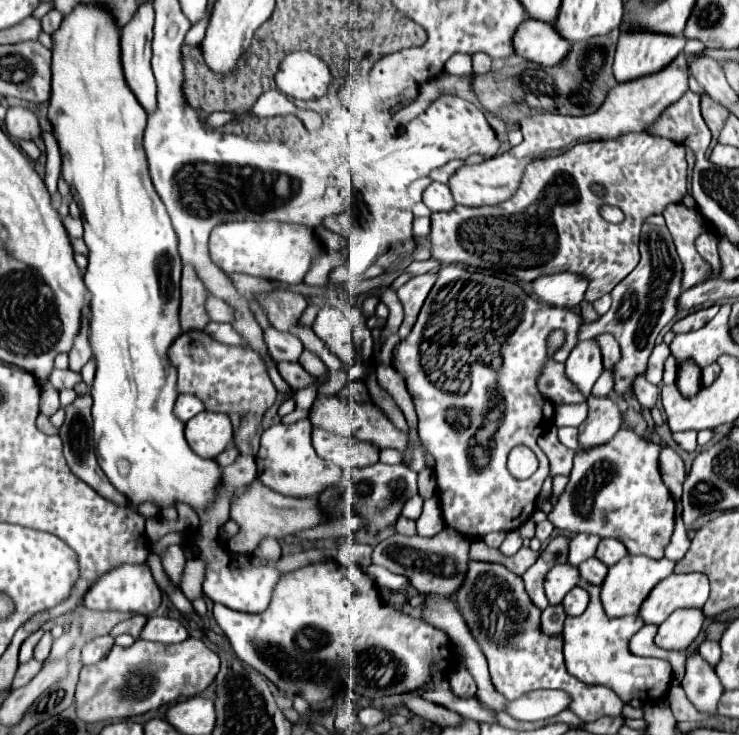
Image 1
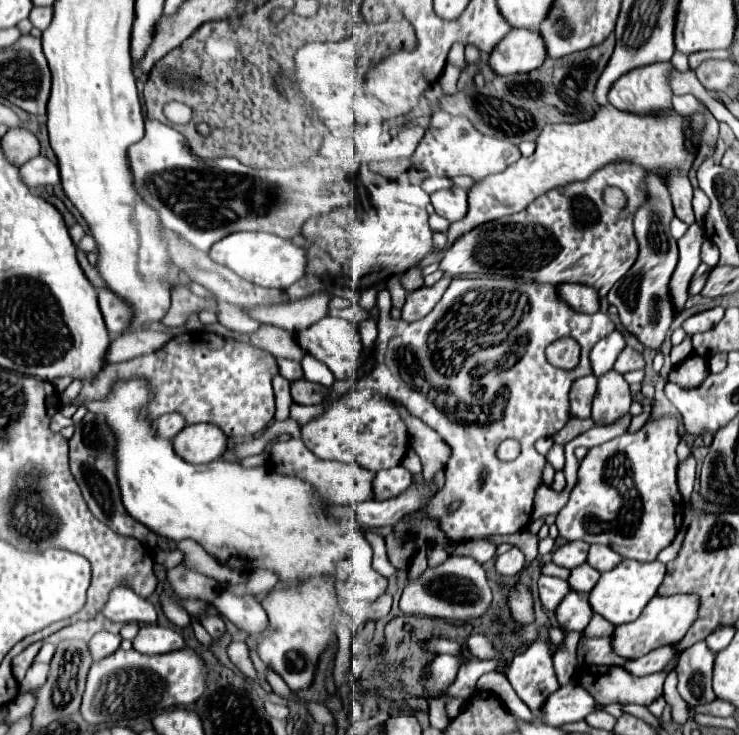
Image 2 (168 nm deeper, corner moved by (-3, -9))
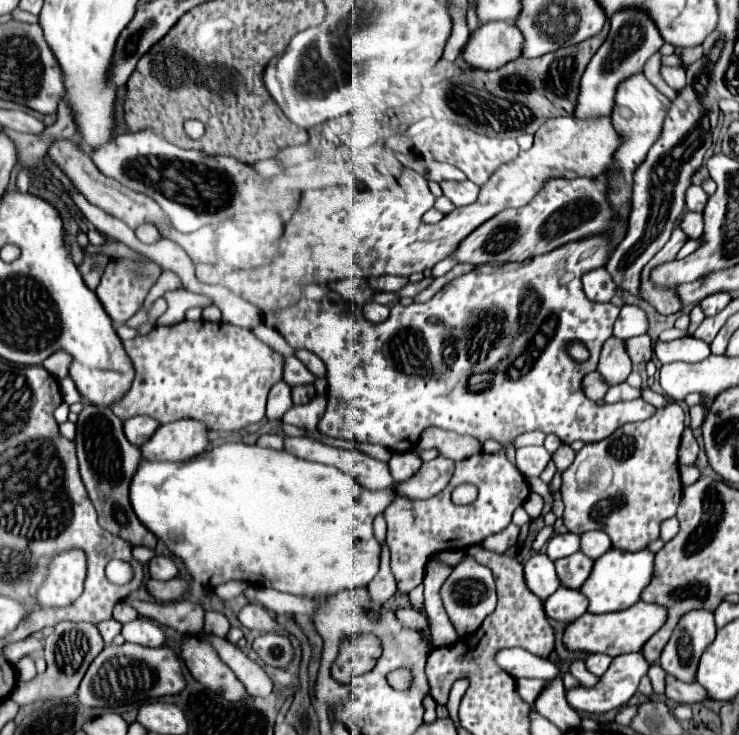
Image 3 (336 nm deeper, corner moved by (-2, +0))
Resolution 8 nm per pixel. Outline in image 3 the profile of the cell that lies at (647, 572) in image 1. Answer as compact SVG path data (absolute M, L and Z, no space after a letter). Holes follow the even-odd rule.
M608 549L602 557L594 561L590 577L580 587L580 593L588 599L590 613L612 613L632 607L640 601L642 589L650 583L654 569L654 553L648 549L642 551L622 551L622 549Z

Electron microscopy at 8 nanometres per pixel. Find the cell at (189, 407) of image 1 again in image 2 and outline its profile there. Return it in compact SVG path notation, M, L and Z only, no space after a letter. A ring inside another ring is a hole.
M173 412L173 414L163 414L157 418L157 428L159 428L159 436L169 436L169 438L175 438L179 430L183 430L187 426L185 422L185 416L179 414L179 412Z

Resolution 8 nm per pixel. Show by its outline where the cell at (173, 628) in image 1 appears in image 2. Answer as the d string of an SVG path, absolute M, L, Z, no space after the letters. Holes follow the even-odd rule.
M157 624L141 626L139 636L133 640L133 648L143 654L165 654L165 652L181 650L183 646L185 646L185 640L179 632Z

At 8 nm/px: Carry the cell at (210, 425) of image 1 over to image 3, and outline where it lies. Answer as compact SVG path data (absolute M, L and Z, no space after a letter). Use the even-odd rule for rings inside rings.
M180 419L160 425L148 443L142 445L142 457L148 461L186 461L200 455L206 445L208 429L194 419Z

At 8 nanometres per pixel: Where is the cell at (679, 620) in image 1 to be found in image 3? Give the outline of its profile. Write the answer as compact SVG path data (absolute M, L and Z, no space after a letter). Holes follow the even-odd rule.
M626 653L626 655L618 655L612 659L608 671L602 675L602 679L594 685L594 687L576 687L576 689L568 689L566 691L566 699L568 703L576 709L576 711L582 711L582 713L606 713L606 711L612 711L612 709L618 709L626 705L632 695L636 693L638 689L638 683L642 679L642 675L646 675L648 671L648 663L646 659L642 659L640 653Z

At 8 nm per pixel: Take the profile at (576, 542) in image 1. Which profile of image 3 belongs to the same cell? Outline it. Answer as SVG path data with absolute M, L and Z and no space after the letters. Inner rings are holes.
M564 533L564 535L556 535L548 541L546 553L552 561L556 561L556 559L562 559L562 557L576 553L578 549L580 549L580 537L574 533Z

